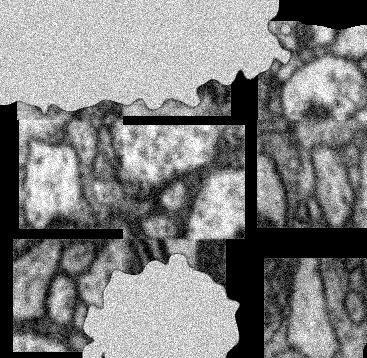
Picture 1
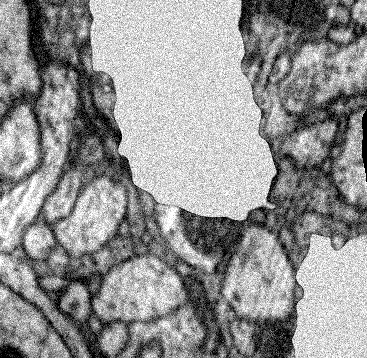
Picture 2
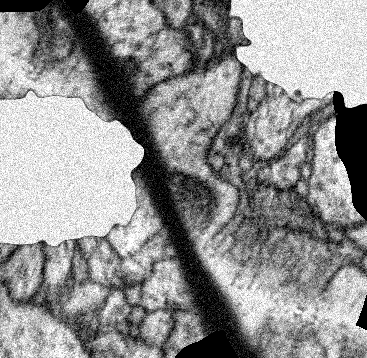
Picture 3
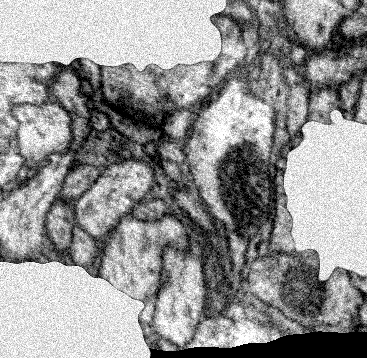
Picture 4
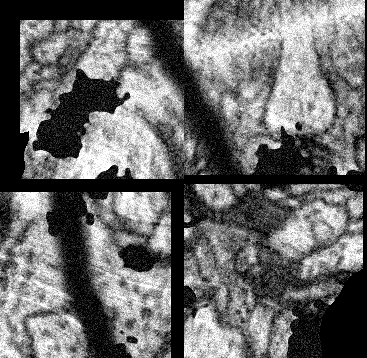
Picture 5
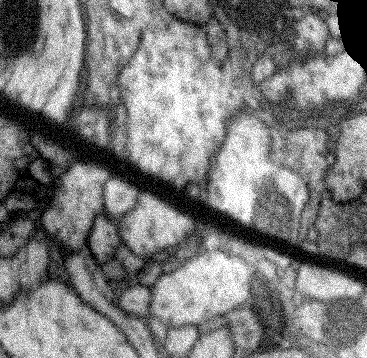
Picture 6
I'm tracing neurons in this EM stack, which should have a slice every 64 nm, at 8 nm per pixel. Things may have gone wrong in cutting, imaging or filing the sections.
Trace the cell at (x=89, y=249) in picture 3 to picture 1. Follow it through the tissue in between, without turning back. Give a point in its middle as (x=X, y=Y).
(x=62, y=299)

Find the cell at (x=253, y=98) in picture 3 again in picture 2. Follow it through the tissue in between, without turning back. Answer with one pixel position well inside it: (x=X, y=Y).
(x=282, y=66)

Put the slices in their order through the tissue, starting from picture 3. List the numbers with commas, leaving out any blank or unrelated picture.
3, 2, 6, 5, 4, 1

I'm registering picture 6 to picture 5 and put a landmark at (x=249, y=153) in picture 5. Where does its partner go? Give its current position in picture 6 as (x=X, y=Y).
(x=295, y=316)

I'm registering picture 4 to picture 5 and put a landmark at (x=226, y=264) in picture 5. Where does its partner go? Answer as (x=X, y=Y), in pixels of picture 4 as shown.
(x=270, y=36)

